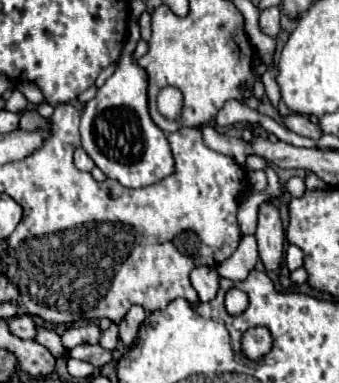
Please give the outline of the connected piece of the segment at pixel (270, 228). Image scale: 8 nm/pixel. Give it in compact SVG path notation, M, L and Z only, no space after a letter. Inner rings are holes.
M264 201L258 209L256 239L258 239L258 253L264 267L268 271L276 269L282 261L282 251L284 251L284 227L282 227L278 207L270 201Z

